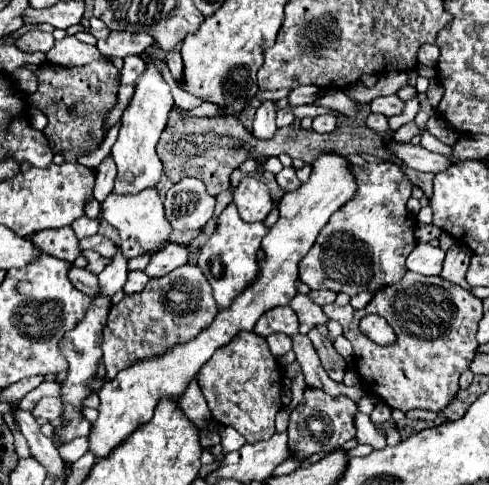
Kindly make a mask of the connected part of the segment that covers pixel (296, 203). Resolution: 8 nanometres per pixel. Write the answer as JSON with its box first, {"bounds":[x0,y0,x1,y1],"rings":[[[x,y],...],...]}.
{"bounds":[89,154,357,458],"rings":[[[321,154],[313,164],[311,178],[295,192],[283,194],[279,200],[279,220],[263,238],[263,252],[265,260],[259,264],[261,274],[259,282],[255,286],[249,286],[239,300],[231,304],[231,310],[219,310],[215,316],[215,322],[207,326],[201,334],[197,334],[191,342],[183,346],[175,346],[175,350],[169,350],[165,358],[153,358],[151,362],[135,362],[135,366],[129,366],[127,370],[121,370],[117,378],[107,380],[103,388],[99,390],[101,406],[99,406],[99,418],[91,426],[89,438],[89,452],[93,452],[97,458],[107,456],[113,448],[117,448],[139,424],[153,418],[153,410],[157,406],[157,400],[163,396],[169,398],[181,398],[185,392],[189,380],[199,372],[199,368],[213,356],[213,352],[227,344],[239,330],[253,330],[255,322],[263,312],[275,306],[287,306],[289,300],[297,294],[297,264],[299,260],[309,252],[315,238],[319,236],[321,228],[329,222],[331,214],[335,214],[345,202],[351,200],[351,196],[357,192],[357,180],[351,172],[351,162],[341,154]]]}

